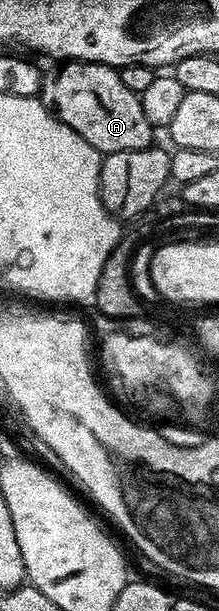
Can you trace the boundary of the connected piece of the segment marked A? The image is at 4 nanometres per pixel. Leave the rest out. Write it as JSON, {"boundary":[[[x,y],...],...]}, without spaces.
{"boundary":[[[84,60],[67,62],[60,68],[63,69],[56,74],[55,81],[49,84],[49,104],[59,121],[81,134],[100,154],[152,147],[153,125],[145,118],[138,95],[125,87],[116,69]]]}

